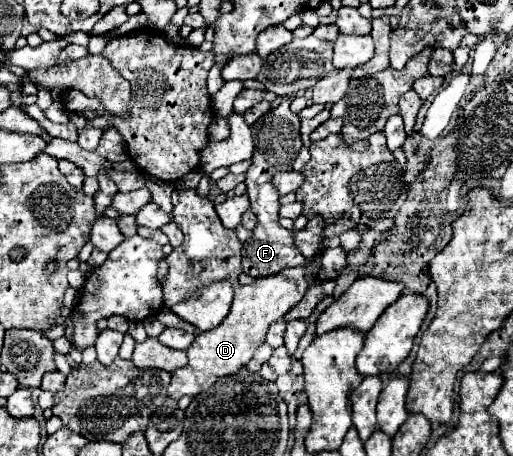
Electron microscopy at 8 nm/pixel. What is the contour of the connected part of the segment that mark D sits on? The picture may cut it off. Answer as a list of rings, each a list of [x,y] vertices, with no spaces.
[[[316,255],[308,265],[306,271],[280,271],[272,277],[254,279],[250,285],[240,285],[234,293],[230,315],[220,323],[220,327],[212,329],[212,333],[200,333],[196,341],[188,347],[188,365],[176,369],[172,373],[172,381],[168,385],[168,397],[180,399],[184,395],[198,395],[210,389],[220,377],[236,373],[244,367],[258,345],[266,341],[268,327],[282,319],[304,295],[308,285],[314,281],[320,267],[320,255]]]

